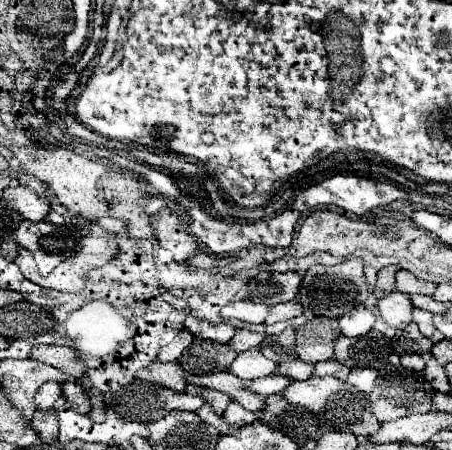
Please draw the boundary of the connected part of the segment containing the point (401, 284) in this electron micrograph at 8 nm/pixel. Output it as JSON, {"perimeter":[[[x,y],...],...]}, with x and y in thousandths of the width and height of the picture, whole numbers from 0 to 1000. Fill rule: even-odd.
{"perimeter":[[[881,602],[876,607],[876,647],[889,647],[898,656],[916,656],[916,651],[934,651],[934,656],[956,656],[965,642],[960,629],[942,629],[925,616],[916,616],[903,602]]]}

